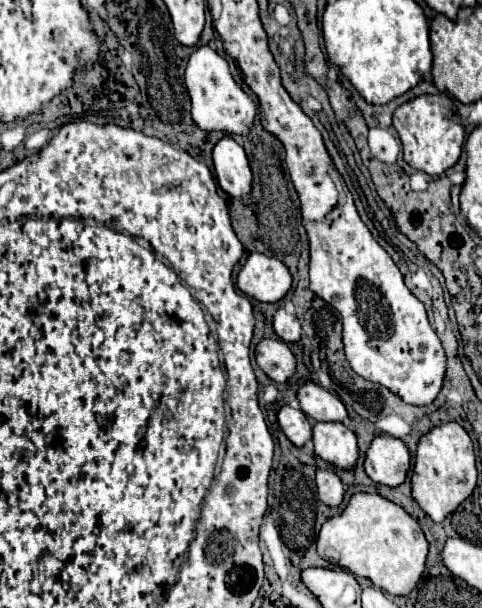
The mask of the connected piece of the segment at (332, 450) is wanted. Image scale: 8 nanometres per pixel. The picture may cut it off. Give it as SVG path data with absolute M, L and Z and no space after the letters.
M317 422L313 426L315 454L339 468L357 464L357 438L341 422Z

